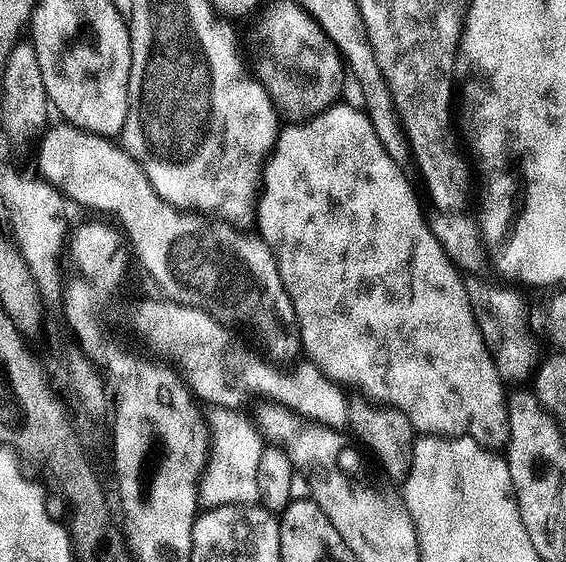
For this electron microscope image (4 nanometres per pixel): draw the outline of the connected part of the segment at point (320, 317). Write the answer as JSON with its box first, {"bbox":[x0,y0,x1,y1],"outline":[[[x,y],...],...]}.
{"bbox":[256,106,510,449],"outline":[[[342,106],[328,107],[311,119],[291,122],[286,125],[290,127],[283,126],[279,130],[274,149],[262,168],[260,194],[256,202],[256,231],[270,246],[278,262],[280,281],[284,281],[284,289],[288,289],[292,309],[298,318],[301,350],[306,350],[310,354],[307,355],[309,360],[335,383],[347,388],[354,387],[350,389],[357,389],[379,403],[398,407],[400,413],[412,421],[415,432],[448,436],[468,434],[480,445],[491,449],[501,448],[510,435],[506,408],[508,393],[502,389],[504,380],[486,348],[480,325],[476,325],[463,276],[433,235],[431,224],[427,217],[425,219],[422,216],[422,207],[414,196],[413,187],[406,180],[404,169],[396,165],[396,161],[388,157],[384,145],[380,145],[380,137],[376,137],[376,129],[372,129],[372,121],[366,116],[365,110],[358,108],[357,111],[354,107]]]}

